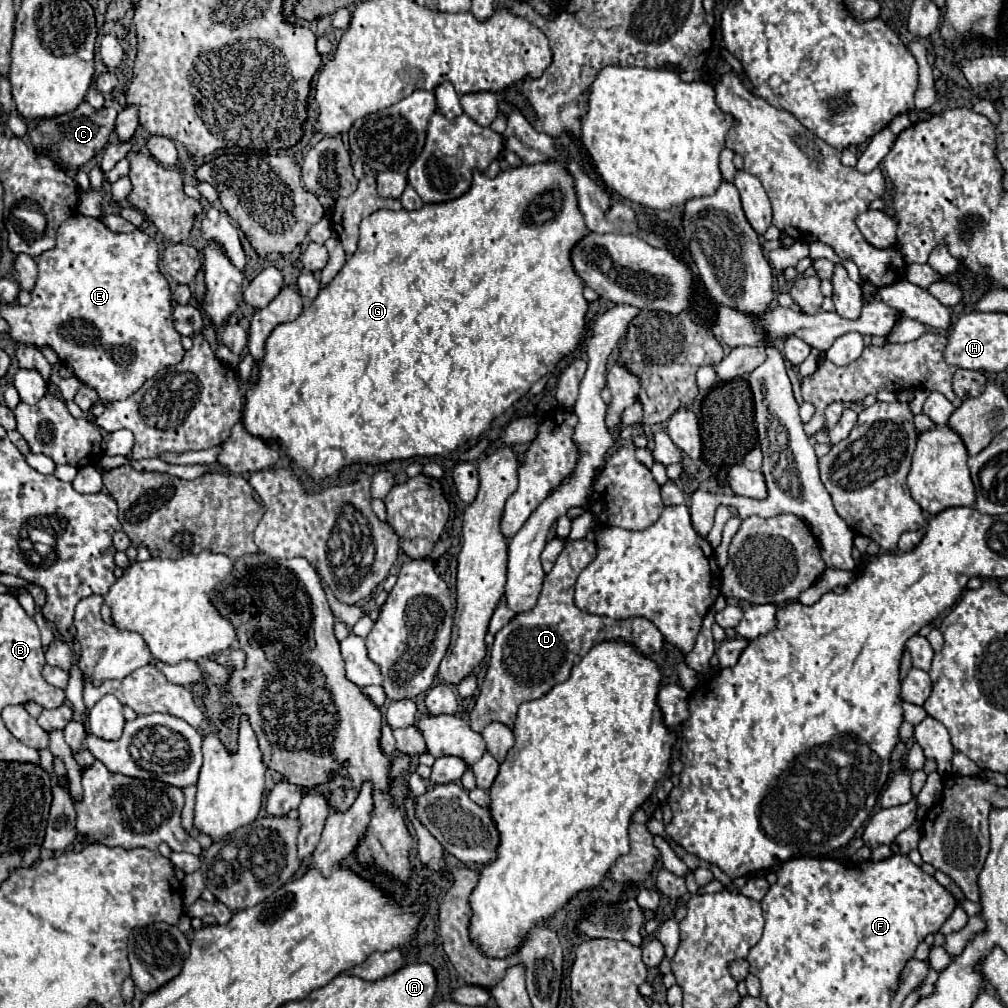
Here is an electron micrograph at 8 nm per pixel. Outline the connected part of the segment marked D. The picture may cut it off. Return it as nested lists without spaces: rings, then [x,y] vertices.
[[[561,537],[561,541],[563,551],[559,553],[553,569],[545,575],[543,589],[539,593],[535,607],[531,611],[515,615],[495,635],[487,675],[469,719],[473,731],[481,733],[493,721],[499,721],[513,729],[519,705],[539,699],[547,691],[551,691],[551,687],[563,683],[569,677],[571,667],[577,663],[577,659],[581,661],[579,655],[587,655],[587,651],[601,641],[621,637],[637,645],[637,649],[645,655],[657,653],[663,647],[663,635],[649,619],[643,617],[611,619],[605,615],[585,613],[575,605],[573,601],[575,579],[595,559],[597,543],[589,539],[573,541],[569,537]]]

